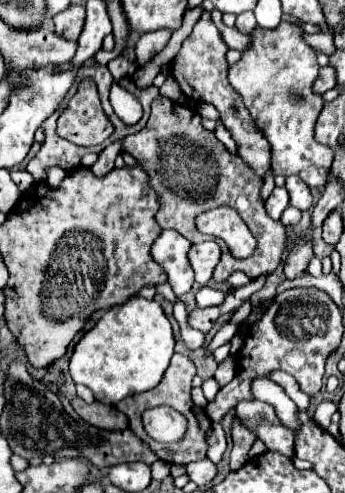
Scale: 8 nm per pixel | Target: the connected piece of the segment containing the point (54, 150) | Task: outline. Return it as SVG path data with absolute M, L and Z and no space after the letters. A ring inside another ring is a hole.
M61 103L61 107L49 119L43 121L45 143L39 149L39 153L27 165L27 171L33 175L35 183L47 181L47 169L49 167L61 167L65 171L75 169L81 163L81 155L85 155L83 147L73 145L67 139L61 139L55 131L55 121L57 121L57 115L63 111L63 107L65 107L65 103Z

